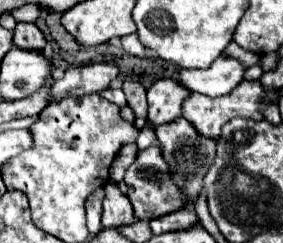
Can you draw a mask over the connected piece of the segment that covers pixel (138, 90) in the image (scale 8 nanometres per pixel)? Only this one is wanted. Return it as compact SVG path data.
M125 80L125 82L123 82L123 92L125 92L125 96L127 96L127 104L129 104L131 110L135 112L135 116L147 120L145 88L143 88L139 82L135 82L135 80Z

